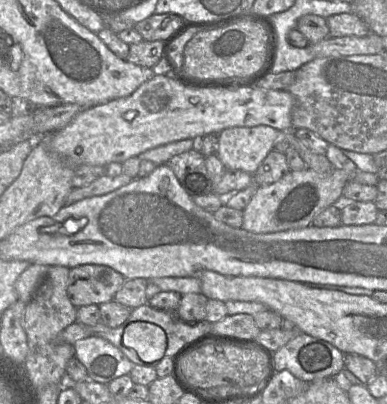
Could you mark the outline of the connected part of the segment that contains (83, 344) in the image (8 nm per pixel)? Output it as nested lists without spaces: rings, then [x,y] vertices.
[[[89,336],[73,344],[74,357],[85,367],[91,381],[108,384],[128,375],[134,364],[110,342],[97,336]]]

